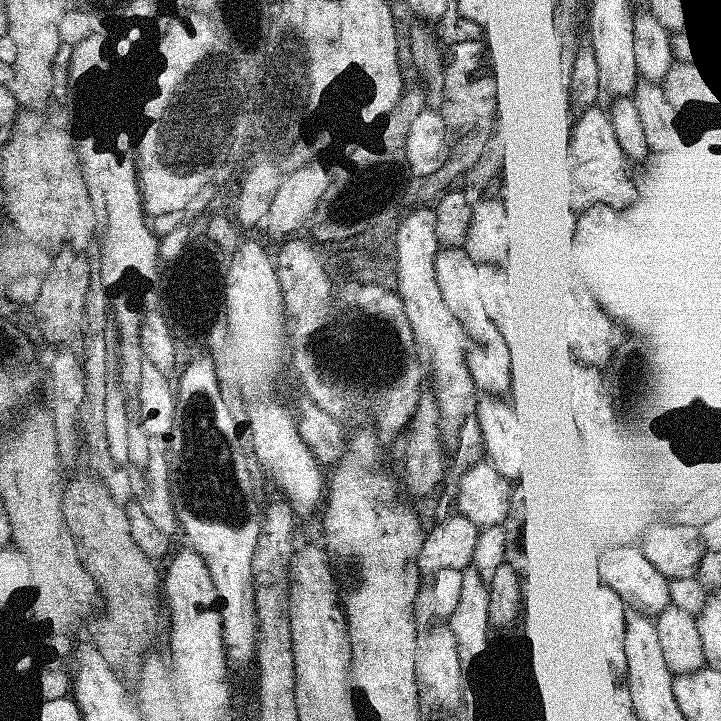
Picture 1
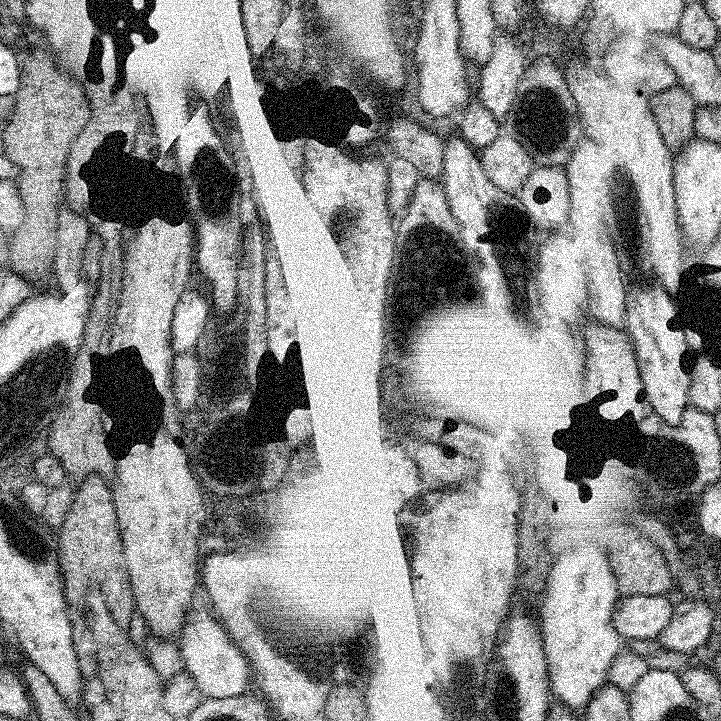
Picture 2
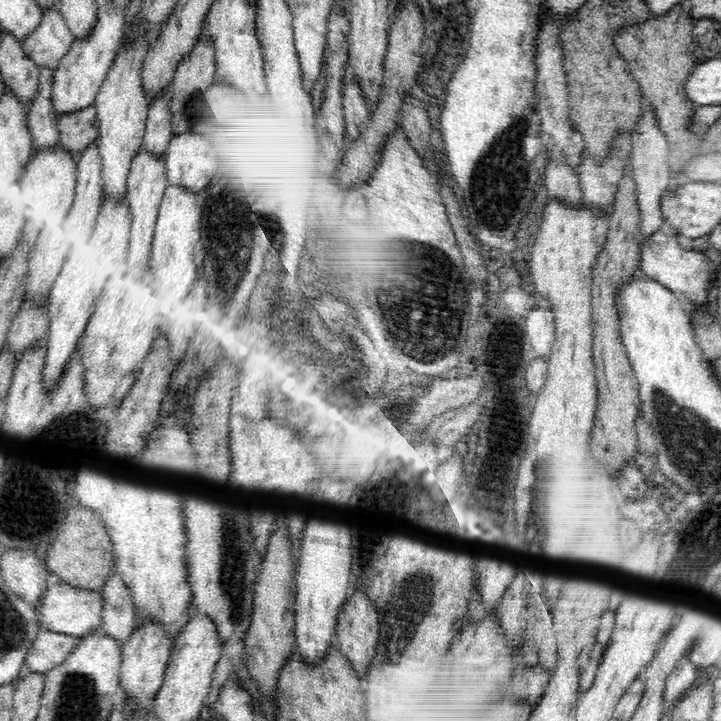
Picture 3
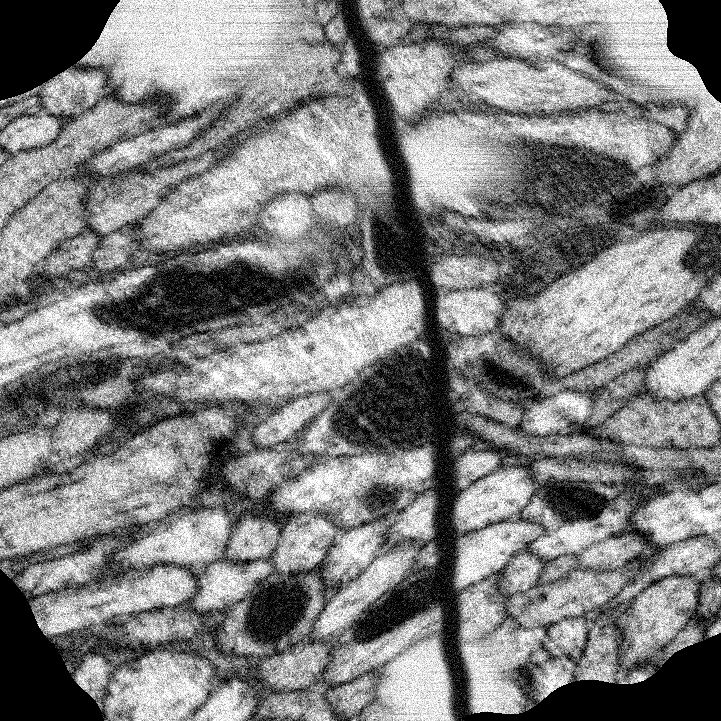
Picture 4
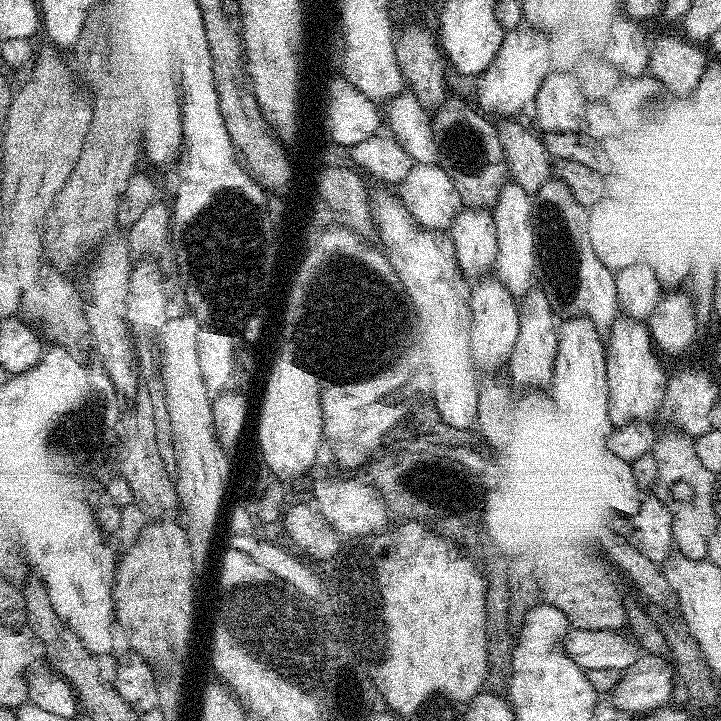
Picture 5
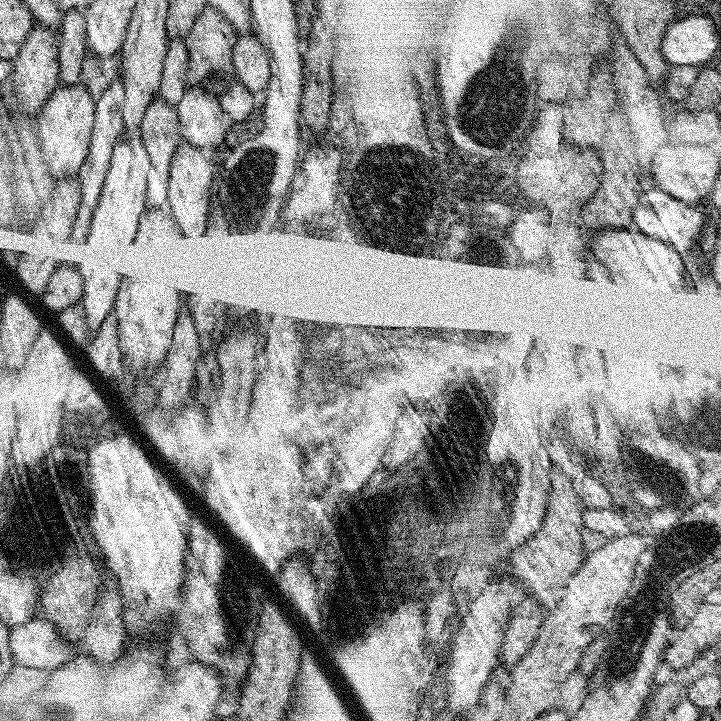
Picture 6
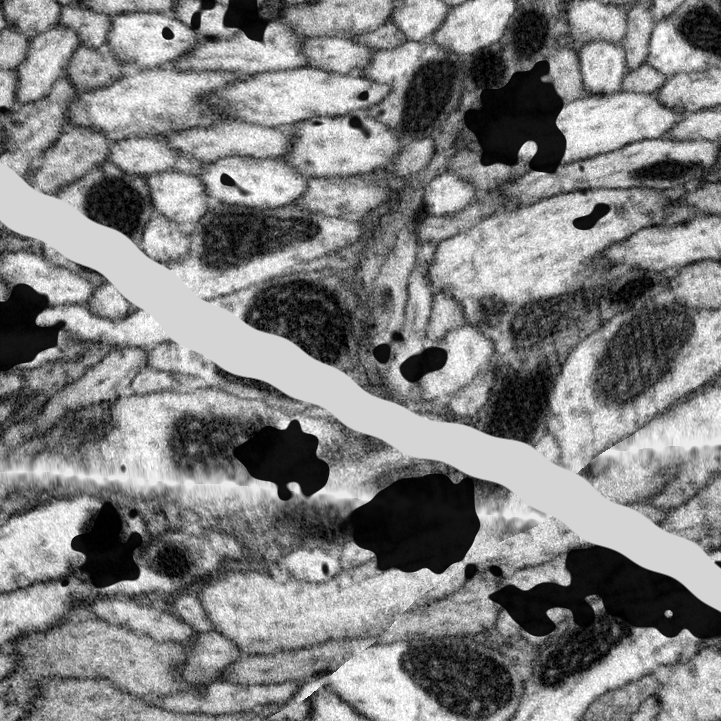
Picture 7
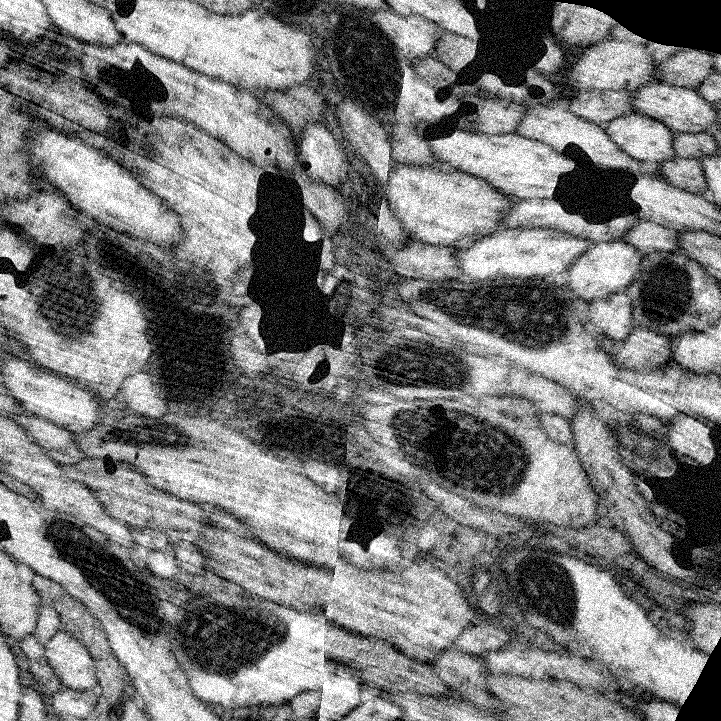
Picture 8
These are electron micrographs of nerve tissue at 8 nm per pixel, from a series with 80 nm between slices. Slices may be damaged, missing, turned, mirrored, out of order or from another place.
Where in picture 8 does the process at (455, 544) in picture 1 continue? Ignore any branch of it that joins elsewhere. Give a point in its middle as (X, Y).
(645, 348)

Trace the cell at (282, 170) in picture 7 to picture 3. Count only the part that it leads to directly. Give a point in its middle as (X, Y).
(176, 232)

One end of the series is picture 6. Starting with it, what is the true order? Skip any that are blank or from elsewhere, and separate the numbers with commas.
6, 3, 8, 7, 2, 4, 5, 1

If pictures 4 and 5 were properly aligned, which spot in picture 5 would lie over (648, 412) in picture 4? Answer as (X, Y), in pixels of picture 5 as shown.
(565, 577)

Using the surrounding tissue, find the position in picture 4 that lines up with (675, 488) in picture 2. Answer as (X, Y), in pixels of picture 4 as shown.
(605, 498)

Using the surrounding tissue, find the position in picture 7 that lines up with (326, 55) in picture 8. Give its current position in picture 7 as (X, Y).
(443, 113)

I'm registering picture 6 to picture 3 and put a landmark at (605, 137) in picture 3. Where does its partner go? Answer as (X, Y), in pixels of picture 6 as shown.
(592, 98)

